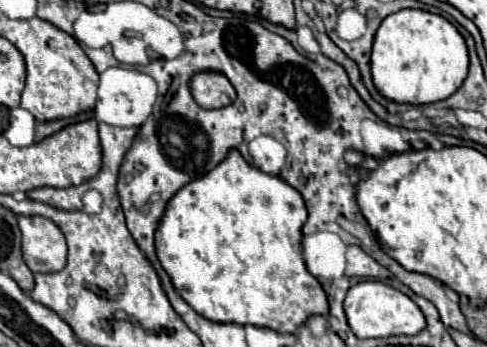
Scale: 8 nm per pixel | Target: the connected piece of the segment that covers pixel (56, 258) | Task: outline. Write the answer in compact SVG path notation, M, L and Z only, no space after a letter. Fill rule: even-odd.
M18 217L22 253L32 273L52 273L66 265L64 233L46 217Z

